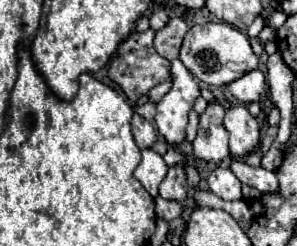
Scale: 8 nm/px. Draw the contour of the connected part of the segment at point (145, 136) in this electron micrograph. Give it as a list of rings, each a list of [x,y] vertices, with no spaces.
[[[134,115],[132,117],[132,133],[134,133],[134,141],[140,149],[148,149],[154,145],[156,141],[156,131],[152,127],[152,123],[148,123],[144,117]]]

